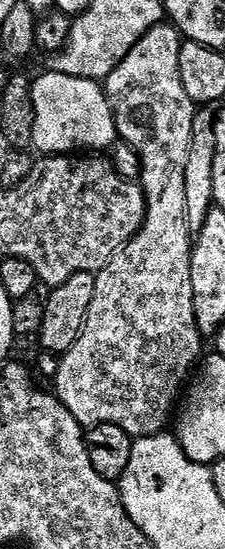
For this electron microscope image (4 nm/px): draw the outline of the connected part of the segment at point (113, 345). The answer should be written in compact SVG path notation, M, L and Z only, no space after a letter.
M170 23L157 24L139 40L133 47L133 51L129 51L129 55L125 55L125 59L121 64L105 79L107 102L111 105L111 110L115 115L118 140L122 144L131 147L140 156L141 184L143 194L147 200L147 214L143 220L143 225L137 231L137 235L133 240L104 269L99 270L95 274L93 303L89 303L89 315L85 319L85 327L81 331L77 343L73 343L70 351L59 357L59 370L55 378L53 378L55 396L58 397L62 405L69 407L73 419L77 419L79 425L90 427L113 423L117 427L121 427L132 439L148 437L154 433L162 433L168 428L167 420L170 417L172 420L173 414L177 409L177 402L184 392L183 384L186 383L187 376L191 373L191 368L195 364L197 364L196 366L200 364L199 356L202 355L203 344L205 344L205 338L197 327L197 319L193 311L193 275L191 274L193 225L192 222L187 220L187 212L185 211L185 162L189 159L189 147L191 146L191 136L193 135L193 119L197 112L197 106L194 101L189 99L189 95L185 95L185 86L181 84L181 47L183 42L184 38L174 25Z

